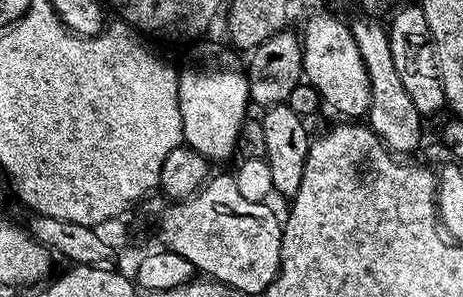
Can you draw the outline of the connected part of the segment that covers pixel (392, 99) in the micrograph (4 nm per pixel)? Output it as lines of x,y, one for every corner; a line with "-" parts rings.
376,19
351,20
350,26
354,37
354,45
358,47
358,53
362,57
362,65
366,65
366,77
370,81
370,105
366,116
367,126
372,128
374,134
382,140
389,151
404,153
400,151
414,150
419,145
420,138
424,135
425,120
418,113
418,109
414,109
414,101
410,101
410,97
394,69
394,57
390,54
387,26
383,22
380,24

